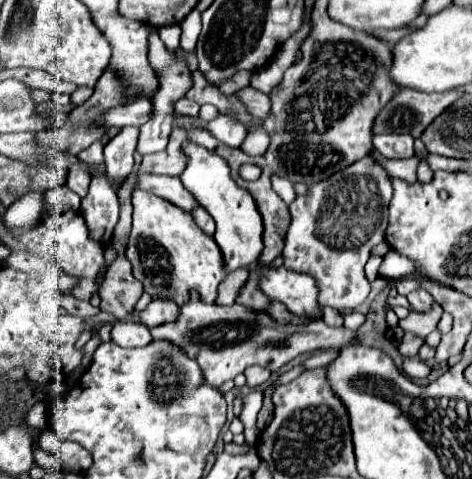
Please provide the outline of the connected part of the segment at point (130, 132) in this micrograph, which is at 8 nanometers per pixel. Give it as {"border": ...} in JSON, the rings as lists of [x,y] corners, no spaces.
{"border":[[[123,127],[107,145],[105,145],[105,163],[107,175],[111,177],[111,187],[117,191],[119,185],[127,179],[133,169],[133,151],[137,147],[139,127]]]}

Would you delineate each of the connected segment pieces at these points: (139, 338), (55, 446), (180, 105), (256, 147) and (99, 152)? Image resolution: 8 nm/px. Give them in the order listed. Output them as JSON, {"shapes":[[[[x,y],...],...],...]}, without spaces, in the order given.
{"shapes":[[[[115,321],[111,329],[111,339],[121,347],[143,347],[153,337],[149,329],[137,321]]],[[[49,429],[43,431],[43,435],[39,437],[39,447],[47,453],[57,453],[59,451],[59,445],[61,445],[61,439],[55,437],[55,433],[51,433]]],[[[179,99],[177,103],[175,103],[175,113],[177,115],[199,115],[199,103],[195,103],[195,101],[189,101],[189,99]]],[[[257,127],[251,135],[247,135],[247,139],[241,145],[241,151],[247,155],[263,155],[269,147],[269,137],[267,133],[263,133],[263,127]]],[[[93,143],[87,149],[83,149],[77,157],[79,159],[103,159],[103,145],[101,143]]]]}

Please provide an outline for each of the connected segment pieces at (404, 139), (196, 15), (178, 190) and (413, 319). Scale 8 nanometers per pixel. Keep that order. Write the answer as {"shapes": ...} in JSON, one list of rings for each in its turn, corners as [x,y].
{"shapes":[[[[391,133],[391,135],[373,137],[373,147],[387,159],[405,159],[405,157],[413,157],[415,155],[413,141],[415,139],[411,135]]],[[[193,9],[181,23],[181,49],[183,51],[189,53],[195,49],[199,29],[201,29],[201,13],[197,9]]],[[[139,173],[139,181],[135,187],[141,189],[151,189],[155,195],[179,205],[181,209],[197,209],[199,203],[197,199],[183,187],[179,177],[167,177],[167,175],[149,175],[149,173]]],[[[433,303],[431,313],[411,311],[405,321],[399,321],[399,327],[403,327],[403,331],[409,331],[409,333],[413,333],[421,339],[427,339],[427,335],[437,327],[437,321],[439,321],[441,315],[443,315],[443,311],[439,309],[437,303]]]]}

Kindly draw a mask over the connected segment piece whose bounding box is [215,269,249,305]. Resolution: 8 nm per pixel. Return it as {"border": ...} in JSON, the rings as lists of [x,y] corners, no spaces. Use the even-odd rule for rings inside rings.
{"border":[[[237,269],[235,273],[227,273],[227,277],[219,285],[219,297],[215,303],[219,305],[233,305],[241,285],[247,281],[247,269]]]}

